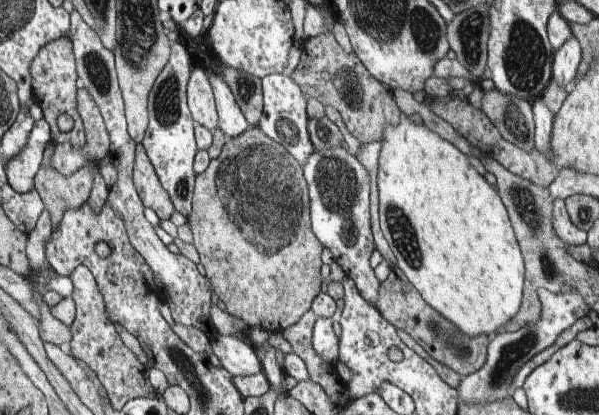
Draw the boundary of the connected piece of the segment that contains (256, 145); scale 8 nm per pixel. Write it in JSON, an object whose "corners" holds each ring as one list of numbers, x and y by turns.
{"corners":[[256,125,241,133,239,136,233,137,226,141,226,147,222,148,222,153,217,158,211,160,206,171,199,173,196,178,194,205,196,209,188,216,190,229,194,233,194,245,200,253,200,263,204,263,206,277,209,279,215,296,218,300,226,305,227,312,235,317,240,317,247,325,247,329,260,328,269,331,269,333,286,330,288,326,298,322,304,314,310,309,312,299,316,299,320,294,320,267,322,267,322,251,324,247,320,240,316,237,314,228,310,221,310,189,306,189,306,181,304,181,304,164,295,158,286,147,280,147,280,143,276,143,275,139,270,139]]}

